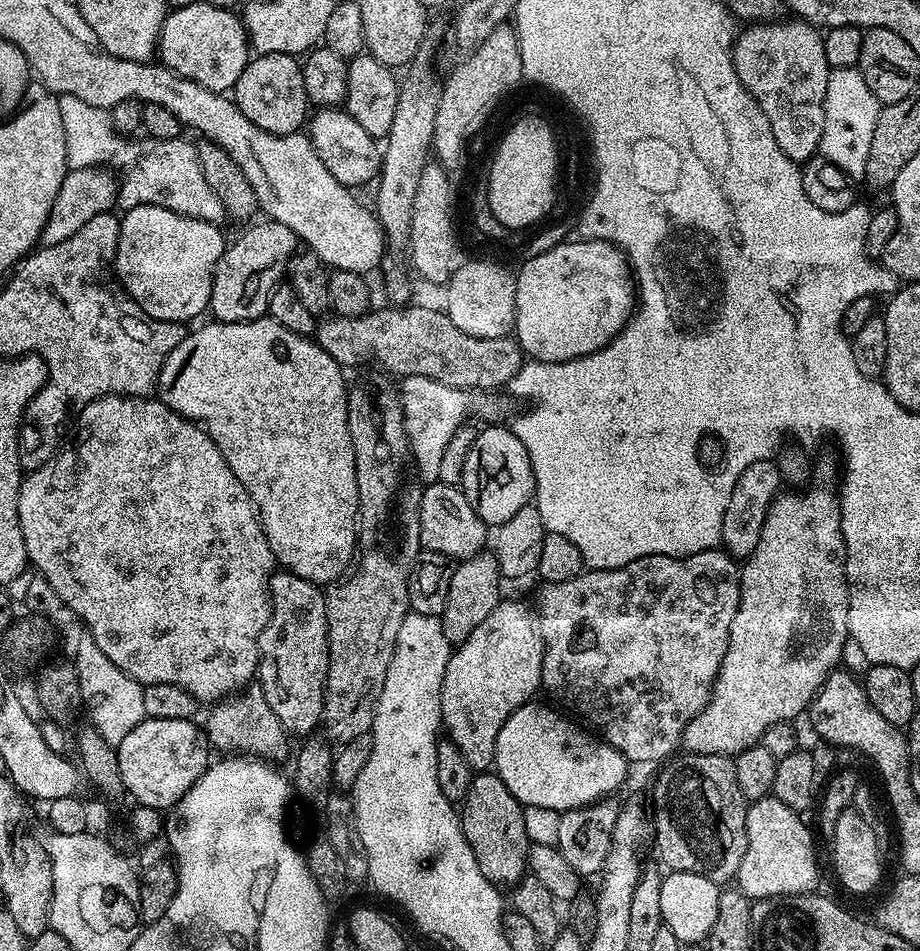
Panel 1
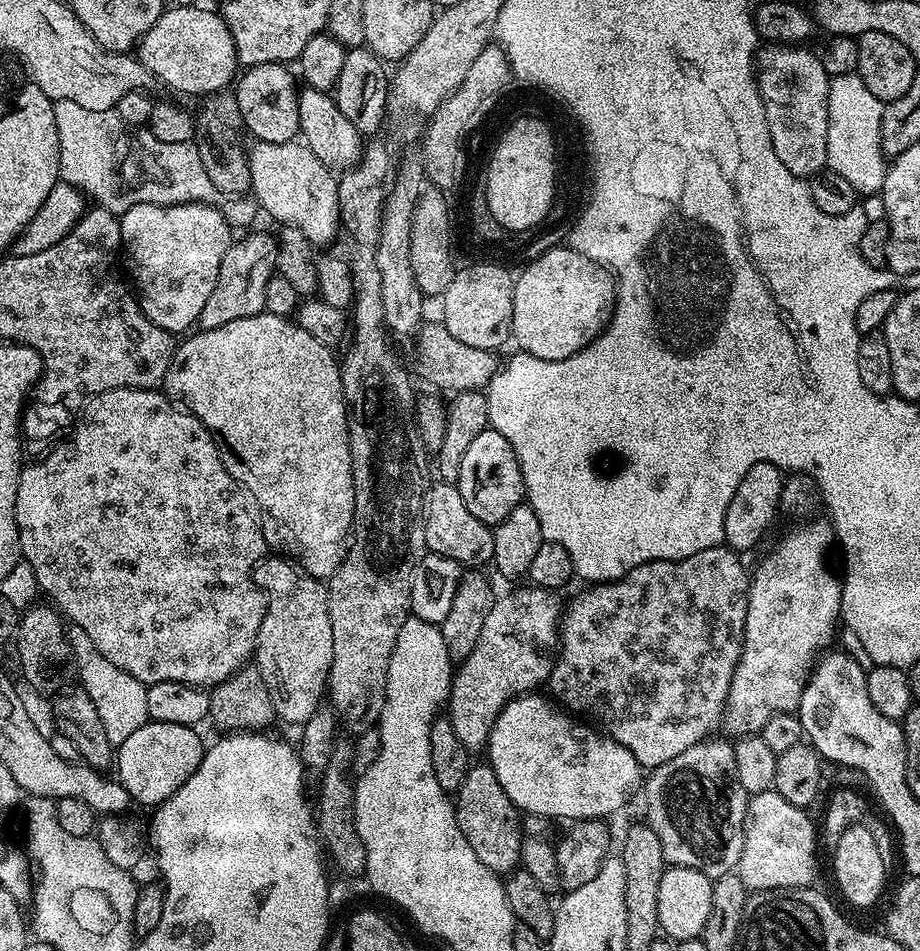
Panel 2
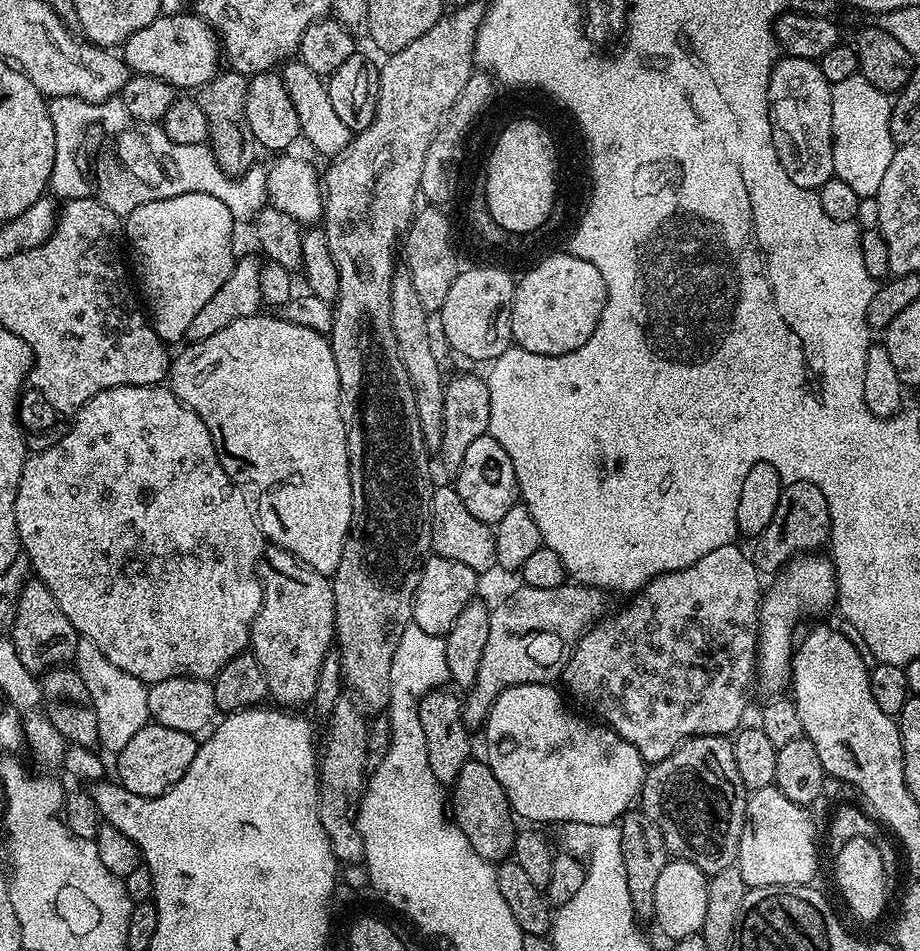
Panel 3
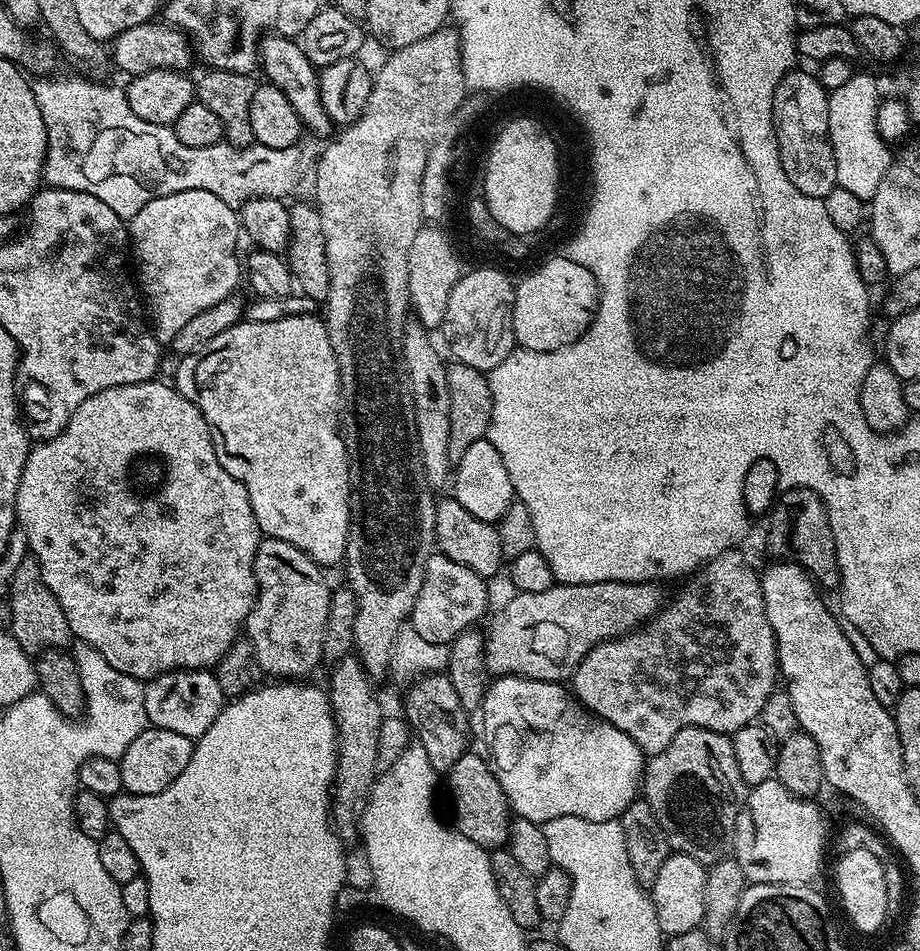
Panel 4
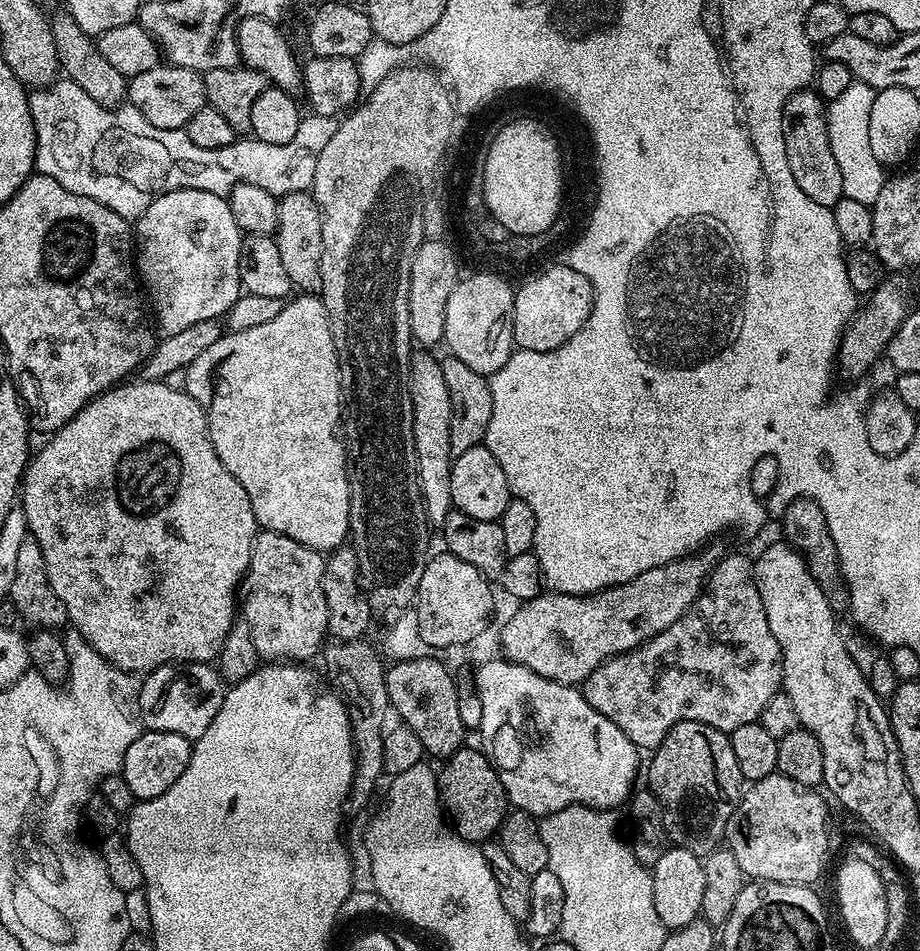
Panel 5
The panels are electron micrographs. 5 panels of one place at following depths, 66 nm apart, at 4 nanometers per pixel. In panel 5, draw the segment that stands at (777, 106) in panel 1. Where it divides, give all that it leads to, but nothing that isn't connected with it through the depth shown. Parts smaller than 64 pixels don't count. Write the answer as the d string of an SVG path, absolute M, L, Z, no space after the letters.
M801 90L791 96L784 107L784 141L786 142L786 162L790 162L790 174L794 174L794 182L798 182L798 190L818 202L818 206L832 208L844 195L842 190L842 173L838 170L838 162L834 162L834 150L830 150L828 137L828 113L825 101L812 90Z

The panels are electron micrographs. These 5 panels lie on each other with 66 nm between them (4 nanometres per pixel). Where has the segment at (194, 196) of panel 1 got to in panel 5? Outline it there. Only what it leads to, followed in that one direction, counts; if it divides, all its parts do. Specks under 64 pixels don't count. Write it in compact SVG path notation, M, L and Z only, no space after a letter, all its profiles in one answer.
M67 78L57 79L47 88L35 89L28 97L28 105L36 131L35 171L41 176L54 178L54 182L66 186L66 190L74 194L102 202L102 206L114 210L114 214L129 222L139 220L150 202L174 190L193 188L227 197L235 184L257 184L277 198L291 192L309 191L314 178L314 166L318 166L318 154L322 154L326 142L334 138L337 126L333 117L308 114L301 119L298 134L294 134L294 138L282 146L270 146L270 142L255 138L238 138L230 146L206 150L206 146L194 146L187 131L178 128L162 130L158 126L150 126L150 122L142 118L133 104L125 102L115 108L107 108L94 102L94 98L90 98L82 86Z

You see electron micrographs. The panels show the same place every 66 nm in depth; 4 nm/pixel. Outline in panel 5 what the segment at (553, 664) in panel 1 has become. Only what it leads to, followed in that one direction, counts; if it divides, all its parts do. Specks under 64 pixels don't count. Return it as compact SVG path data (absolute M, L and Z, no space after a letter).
M732 552L729 556L728 553L721 555L720 560L712 567L703 592L692 603L692 609L686 614L682 614L682 618L678 618L674 622L674 626L666 626L666 630L662 630L662 634L658 634L653 640L647 640L642 646L610 658L605 664L598 666L598 670L594 670L594 674L590 674L590 678L584 680L582 691L586 702L590 702L590 706L594 706L594 710L598 710L598 714L606 714L606 718L610 718L610 722L614 722L614 726L618 726L618 730L622 730L622 734L626 734L626 738L630 738L630 742L634 742L637 749L656 749L679 720L702 722L706 726L714 726L718 730L731 734L734 730L738 730L738 726L757 723L763 708L766 707L766 702L770 702L770 698L774 698L774 694L781 691L784 682L782 650L778 646L778 638L774 638L774 634L766 622L766 610L762 606L762 598L758 594L758 586L752 573L753 563L751 555L743 556L740 552Z

